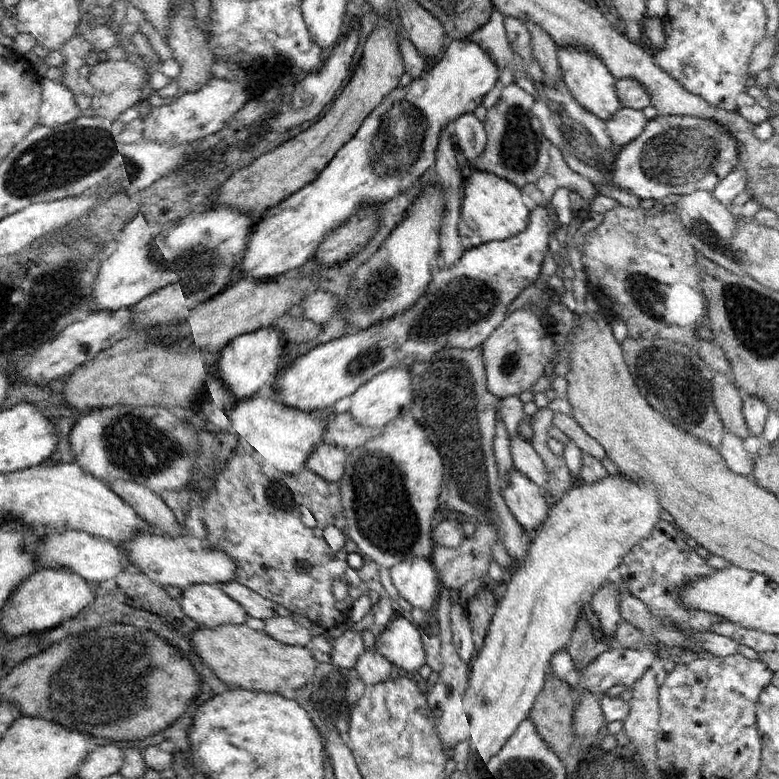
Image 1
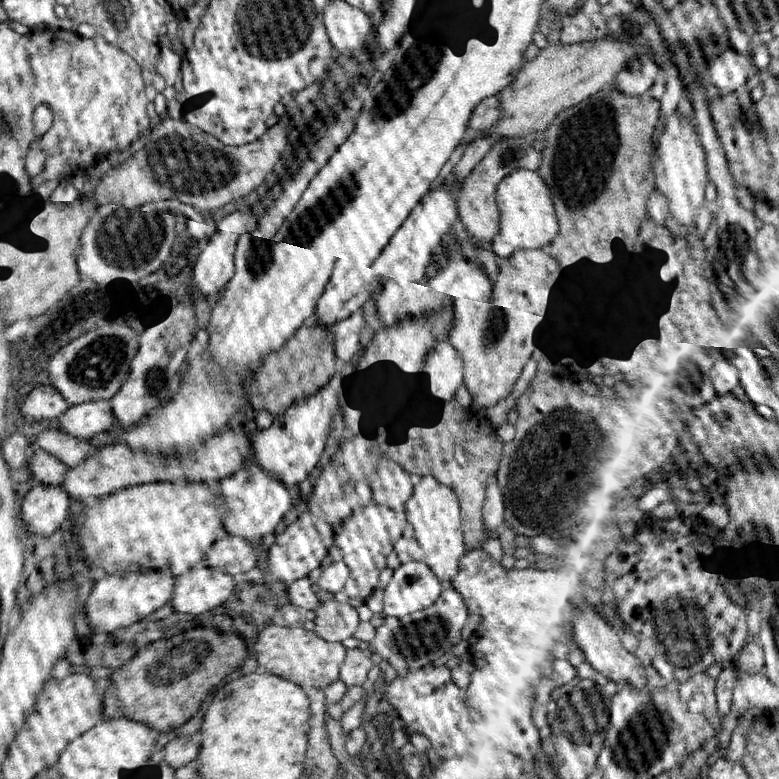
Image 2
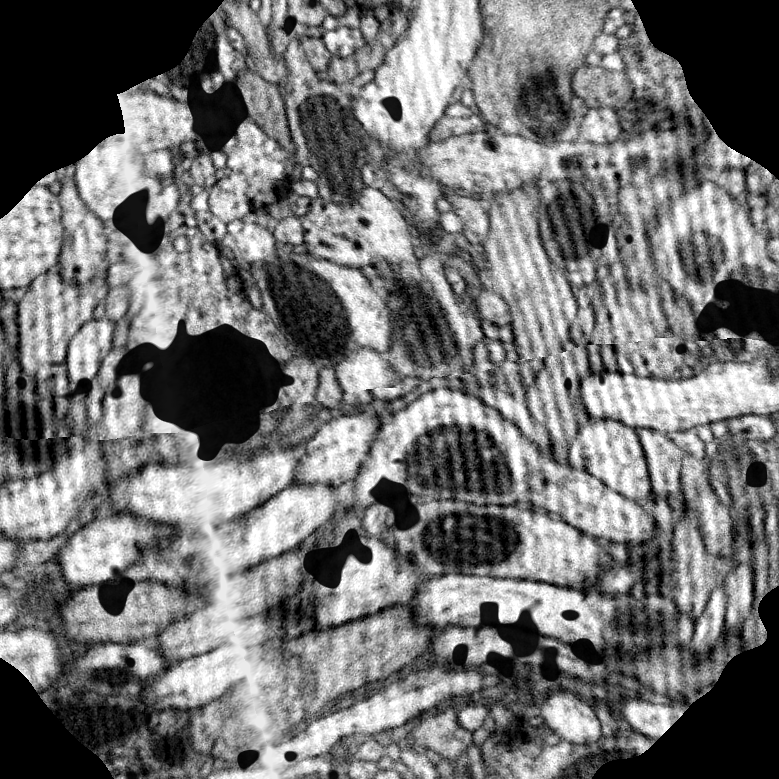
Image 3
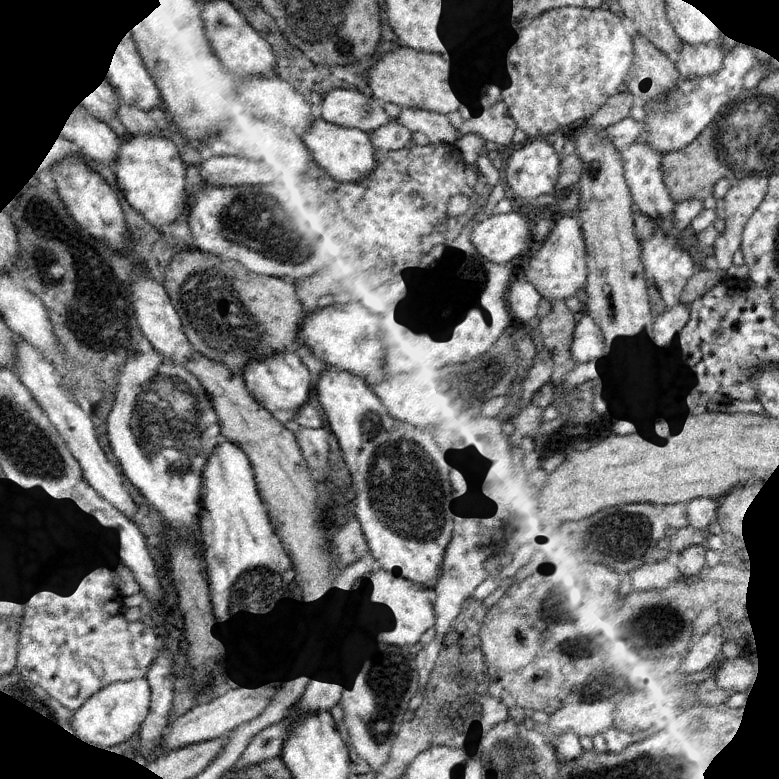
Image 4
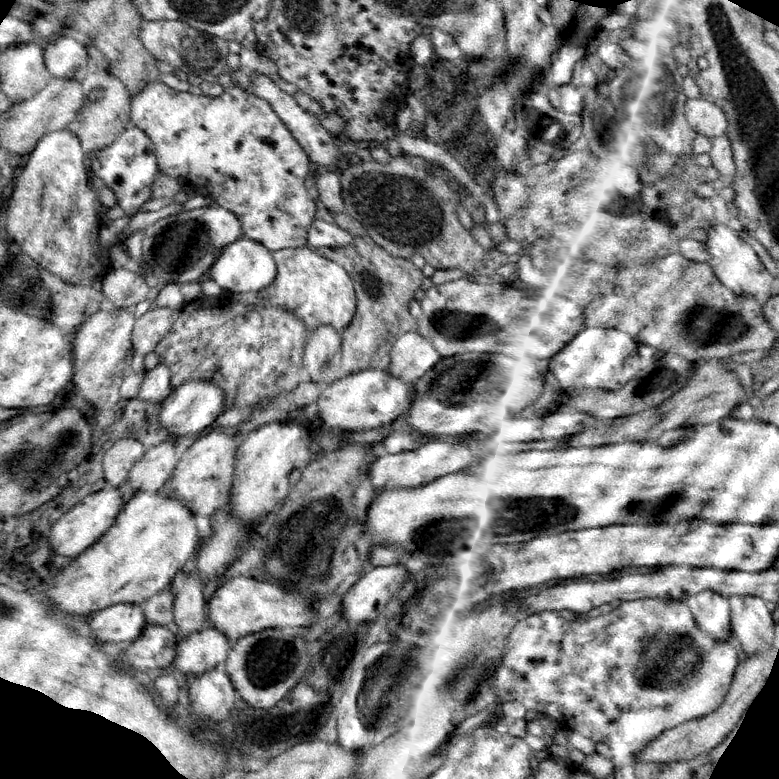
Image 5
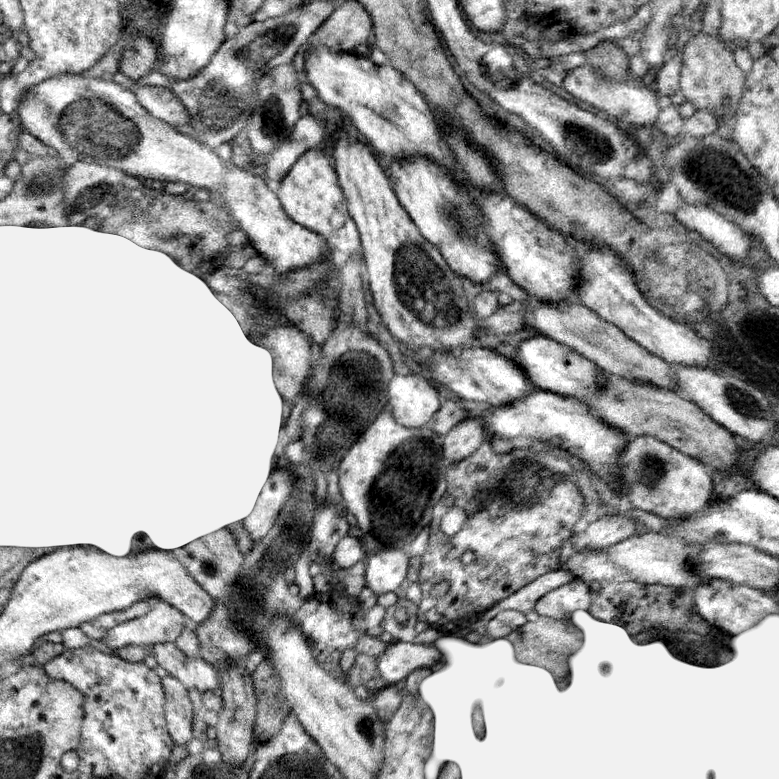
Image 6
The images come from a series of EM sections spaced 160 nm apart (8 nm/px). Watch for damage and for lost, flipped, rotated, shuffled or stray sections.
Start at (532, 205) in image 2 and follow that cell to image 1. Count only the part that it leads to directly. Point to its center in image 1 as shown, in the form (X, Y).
(495, 205)

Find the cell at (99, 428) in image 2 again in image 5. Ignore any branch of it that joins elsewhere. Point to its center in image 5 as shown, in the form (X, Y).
(194, 654)

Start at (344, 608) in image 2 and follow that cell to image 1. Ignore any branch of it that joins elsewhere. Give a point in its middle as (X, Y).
(288, 633)

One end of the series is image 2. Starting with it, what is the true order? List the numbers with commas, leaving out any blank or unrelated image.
2, 5, 4, 1, 6, 3

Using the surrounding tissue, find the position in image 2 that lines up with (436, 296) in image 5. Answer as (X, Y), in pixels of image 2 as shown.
(494, 392)

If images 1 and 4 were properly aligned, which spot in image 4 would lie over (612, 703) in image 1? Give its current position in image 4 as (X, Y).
(706, 214)

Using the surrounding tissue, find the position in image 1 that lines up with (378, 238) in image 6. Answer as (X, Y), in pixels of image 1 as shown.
(421, 243)

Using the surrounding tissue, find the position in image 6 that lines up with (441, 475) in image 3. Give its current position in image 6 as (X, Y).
(455, 293)

